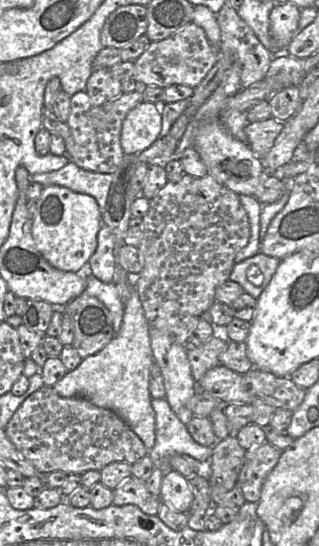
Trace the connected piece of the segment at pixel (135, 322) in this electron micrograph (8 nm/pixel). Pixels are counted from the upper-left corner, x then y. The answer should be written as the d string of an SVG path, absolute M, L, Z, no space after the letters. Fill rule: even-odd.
M137 291L124 301L119 331L100 352L89 356L52 386L62 397L79 397L118 414L150 451L156 443L156 414L150 395L150 374L154 358L150 348L148 324Z

